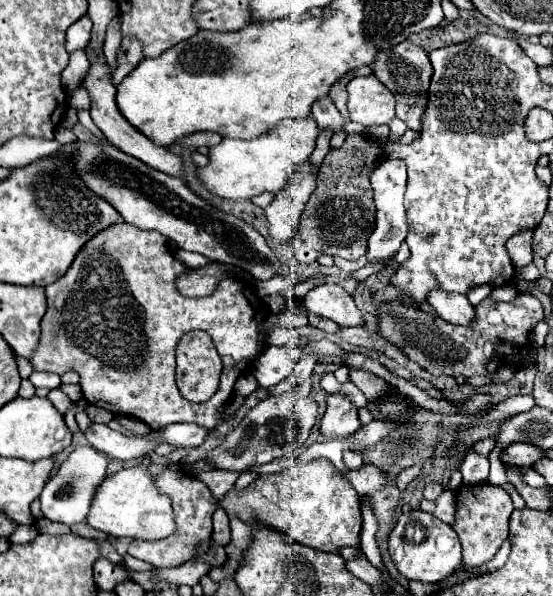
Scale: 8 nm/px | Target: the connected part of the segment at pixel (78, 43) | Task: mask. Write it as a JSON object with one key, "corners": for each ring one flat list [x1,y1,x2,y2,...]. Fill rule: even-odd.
{"corners":[[82,18,78,22,74,22,68,32,66,32,66,48,68,52,74,52,78,48,84,48,90,40,90,30,92,30,92,22,90,18]]}

